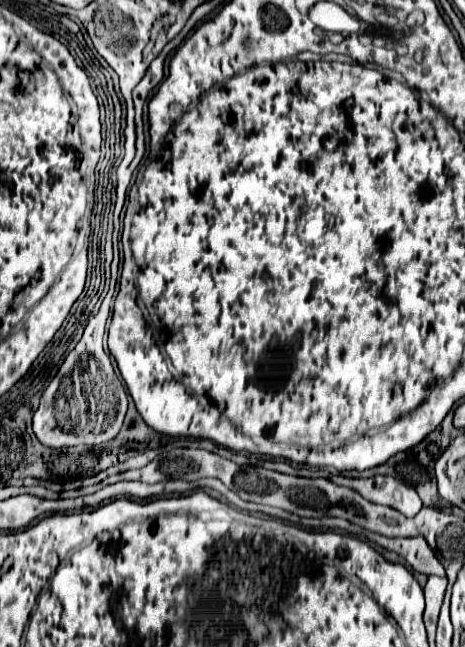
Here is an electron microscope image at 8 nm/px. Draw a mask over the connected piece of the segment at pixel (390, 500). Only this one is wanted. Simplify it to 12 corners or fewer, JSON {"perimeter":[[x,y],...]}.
{"perimeter":[[337,476],[373,504],[415,516],[417,492],[393,476]]}

